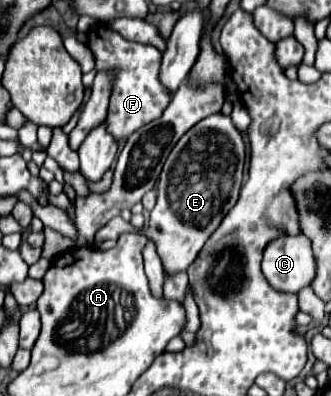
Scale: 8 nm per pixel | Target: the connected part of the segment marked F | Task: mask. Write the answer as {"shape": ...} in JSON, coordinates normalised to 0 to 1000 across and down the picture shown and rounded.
{"shape":[[[308,56],[272,76],[266,101],[272,126],[290,146],[290,177],[350,177],[350,207],[332,242],[332,278],[326,278],[326,333],[350,348],[387,348],[423,318],[477,298],[514,258],[514,237],[477,202],[483,177],[483,141],[489,131],[465,116],[387,106],[363,86],[326,76]]]}

